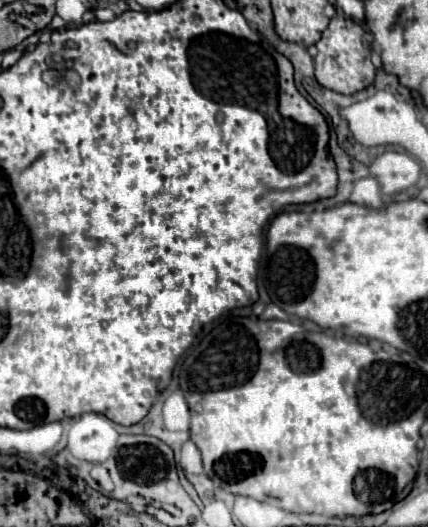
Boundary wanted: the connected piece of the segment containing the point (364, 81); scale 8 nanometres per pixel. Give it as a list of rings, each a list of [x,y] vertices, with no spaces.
[[[337,16],[331,18],[327,30],[317,42],[317,48],[319,54],[315,56],[315,78],[321,86],[341,94],[355,94],[375,80],[375,66],[371,64],[369,42],[365,40],[365,30],[359,24]]]

